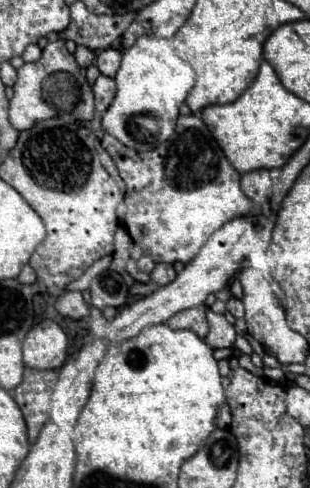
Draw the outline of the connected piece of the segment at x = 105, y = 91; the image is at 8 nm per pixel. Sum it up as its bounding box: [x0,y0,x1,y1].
[93,76,115,112]

